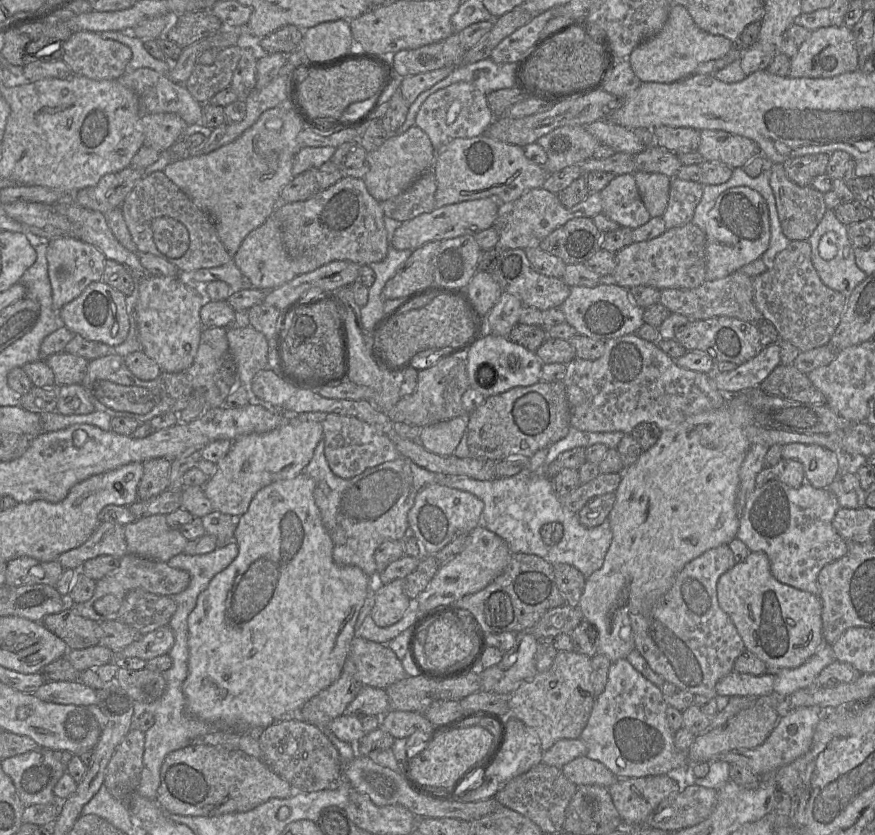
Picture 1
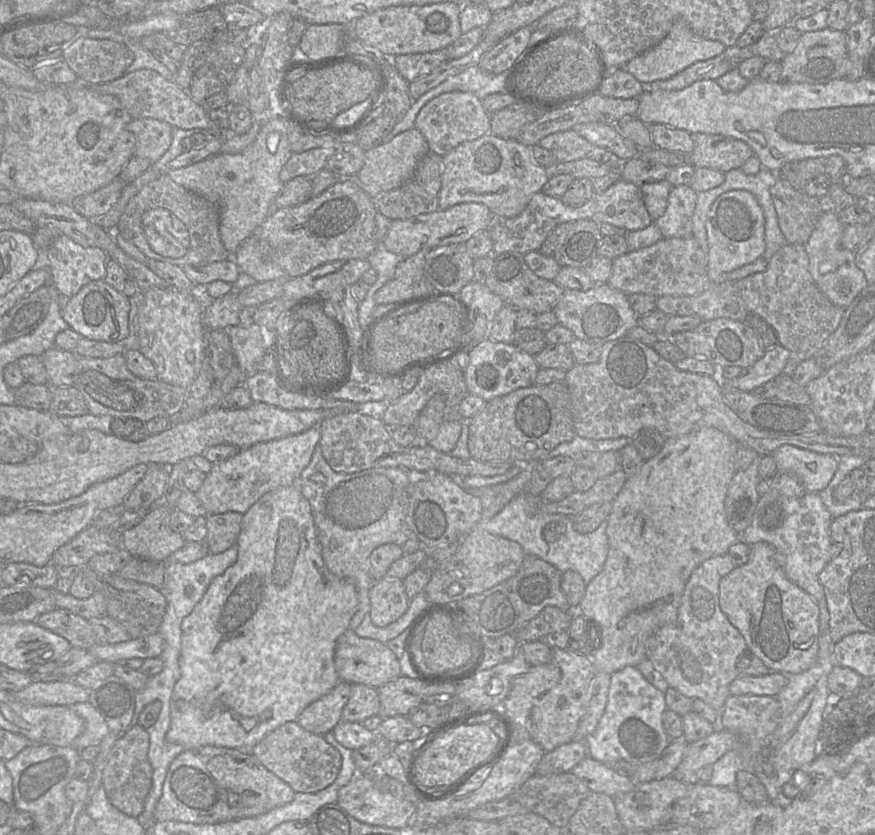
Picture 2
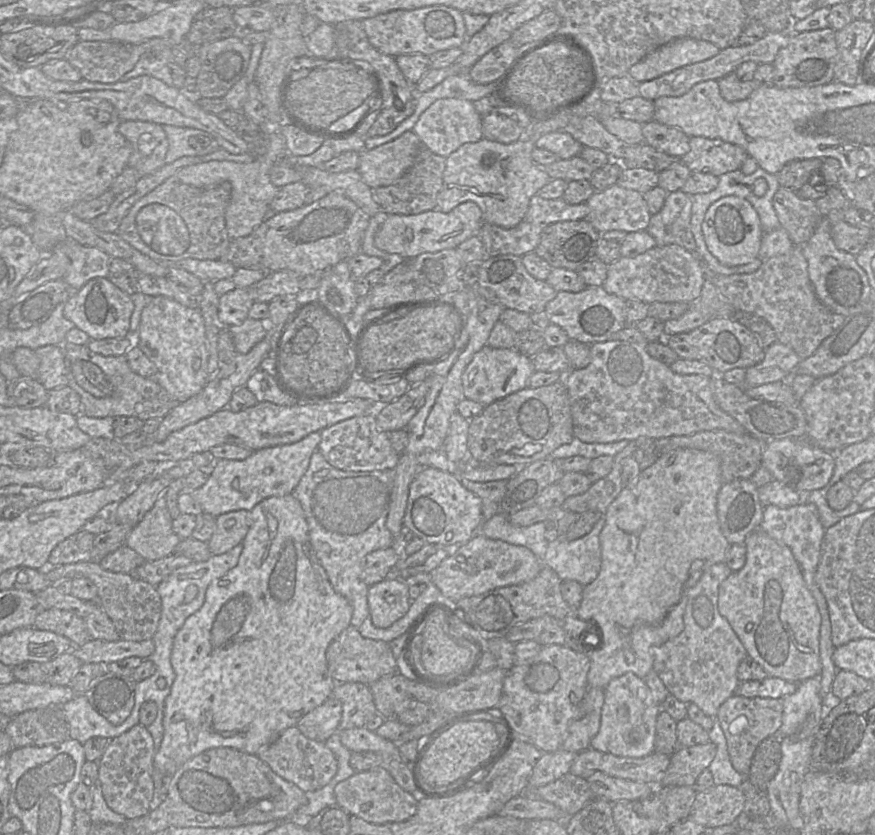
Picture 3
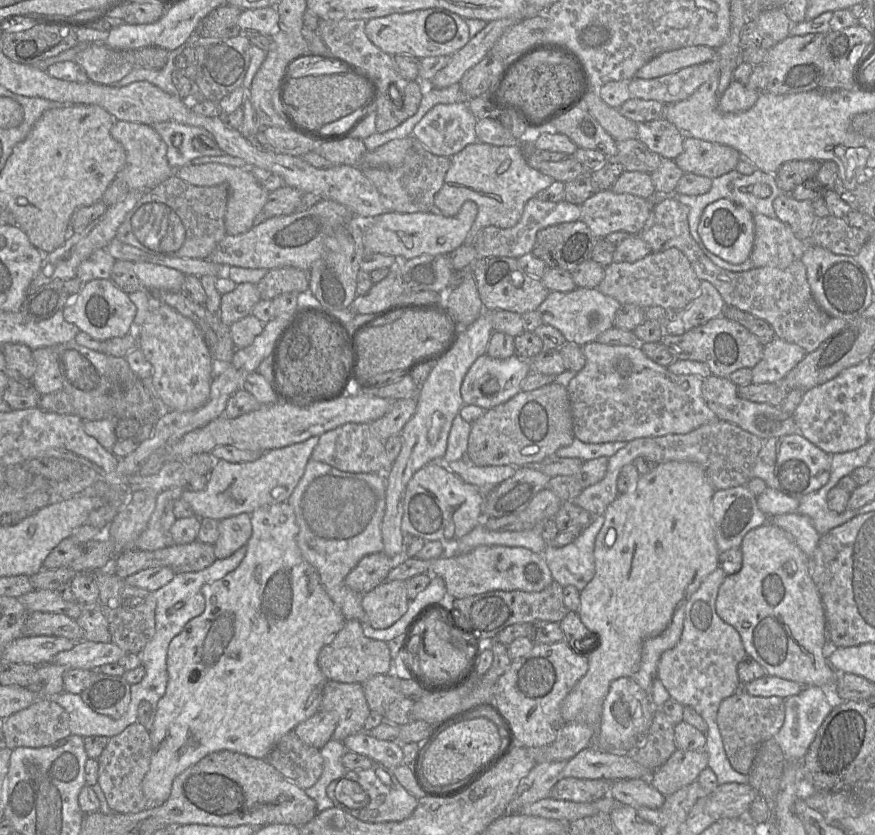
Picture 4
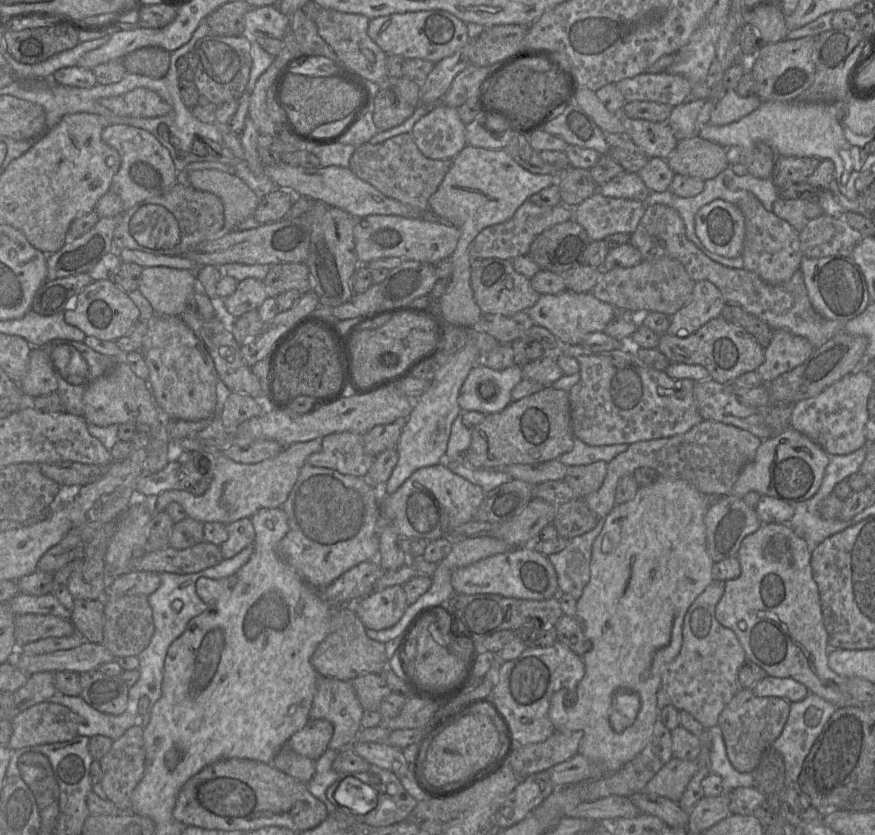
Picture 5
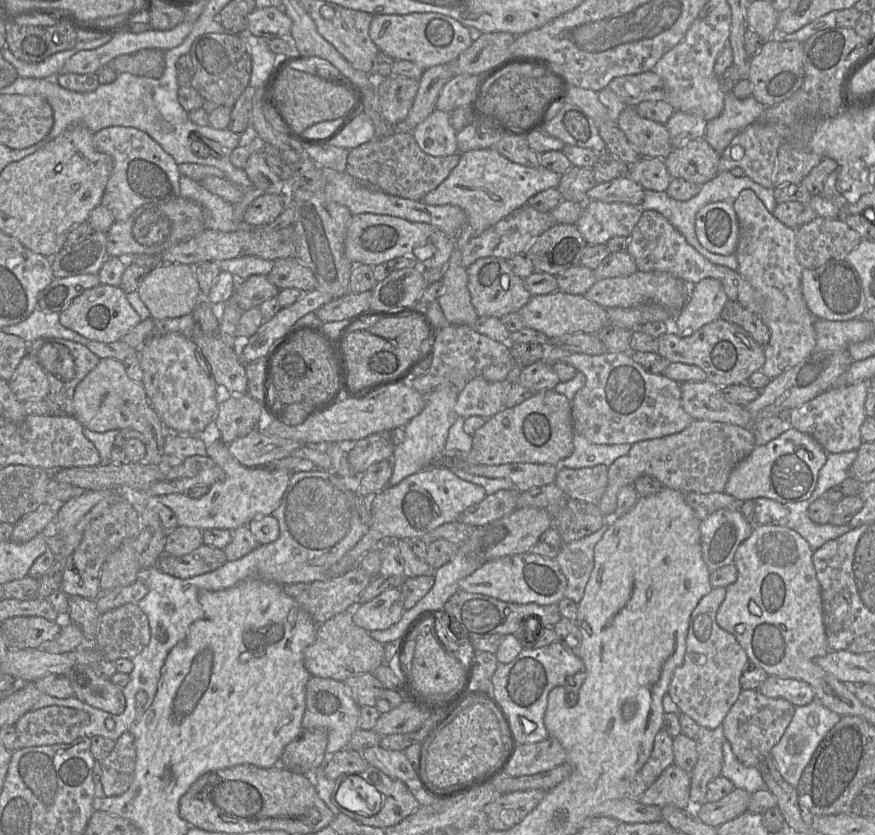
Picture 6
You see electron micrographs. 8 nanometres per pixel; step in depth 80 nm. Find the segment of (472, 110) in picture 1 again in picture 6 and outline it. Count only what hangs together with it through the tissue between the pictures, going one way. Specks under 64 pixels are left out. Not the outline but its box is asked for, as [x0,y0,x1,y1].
[411,109,458,157]

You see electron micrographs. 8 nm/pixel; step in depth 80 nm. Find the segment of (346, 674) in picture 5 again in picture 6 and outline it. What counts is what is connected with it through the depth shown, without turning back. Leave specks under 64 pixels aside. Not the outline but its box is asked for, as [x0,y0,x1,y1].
[303,611,384,682]

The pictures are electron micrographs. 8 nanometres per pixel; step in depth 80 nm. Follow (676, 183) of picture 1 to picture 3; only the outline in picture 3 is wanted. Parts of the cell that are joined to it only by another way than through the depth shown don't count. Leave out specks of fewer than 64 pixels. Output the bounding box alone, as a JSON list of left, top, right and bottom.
[646,190,698,257]

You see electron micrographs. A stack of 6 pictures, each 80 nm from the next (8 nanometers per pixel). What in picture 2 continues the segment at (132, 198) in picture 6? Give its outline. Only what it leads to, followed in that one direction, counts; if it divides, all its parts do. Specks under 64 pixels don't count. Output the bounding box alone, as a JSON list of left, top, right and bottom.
[127,118,172,164]

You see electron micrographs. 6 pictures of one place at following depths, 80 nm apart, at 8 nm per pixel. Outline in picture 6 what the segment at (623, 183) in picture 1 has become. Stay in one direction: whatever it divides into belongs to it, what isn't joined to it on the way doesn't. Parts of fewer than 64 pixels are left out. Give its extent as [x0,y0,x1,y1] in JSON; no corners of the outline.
[575,200,642,245]

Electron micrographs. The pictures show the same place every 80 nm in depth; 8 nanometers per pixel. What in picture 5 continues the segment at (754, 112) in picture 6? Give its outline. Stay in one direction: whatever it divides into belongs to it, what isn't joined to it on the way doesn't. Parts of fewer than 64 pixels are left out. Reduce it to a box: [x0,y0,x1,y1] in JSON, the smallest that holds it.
[709,90,761,126]

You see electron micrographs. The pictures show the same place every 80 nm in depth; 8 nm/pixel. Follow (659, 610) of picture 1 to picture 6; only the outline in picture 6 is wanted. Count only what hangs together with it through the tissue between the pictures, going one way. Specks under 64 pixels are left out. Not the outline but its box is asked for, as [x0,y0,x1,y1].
[667,588,749,729]

